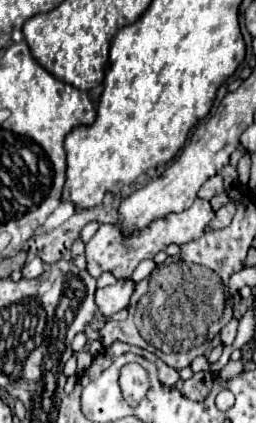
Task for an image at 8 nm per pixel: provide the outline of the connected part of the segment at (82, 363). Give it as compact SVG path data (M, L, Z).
M83 350L83 352L77 352L75 354L77 356L77 374L83 374L89 366L91 366L91 362L93 362L93 354L91 352L87 352L87 350Z

